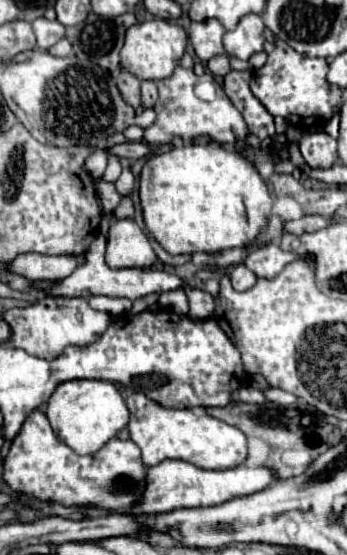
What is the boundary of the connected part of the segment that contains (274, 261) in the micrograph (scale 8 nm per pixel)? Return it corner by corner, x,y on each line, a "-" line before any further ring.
264,245
264,247
254,249
254,251
244,259
244,265
246,265
256,277
270,279
270,277
276,277
286,263
296,261
296,259
302,259
302,261
310,263
312,269
314,269
314,255
306,255
306,257
304,257
304,255
286,253
286,251
282,251
278,245

